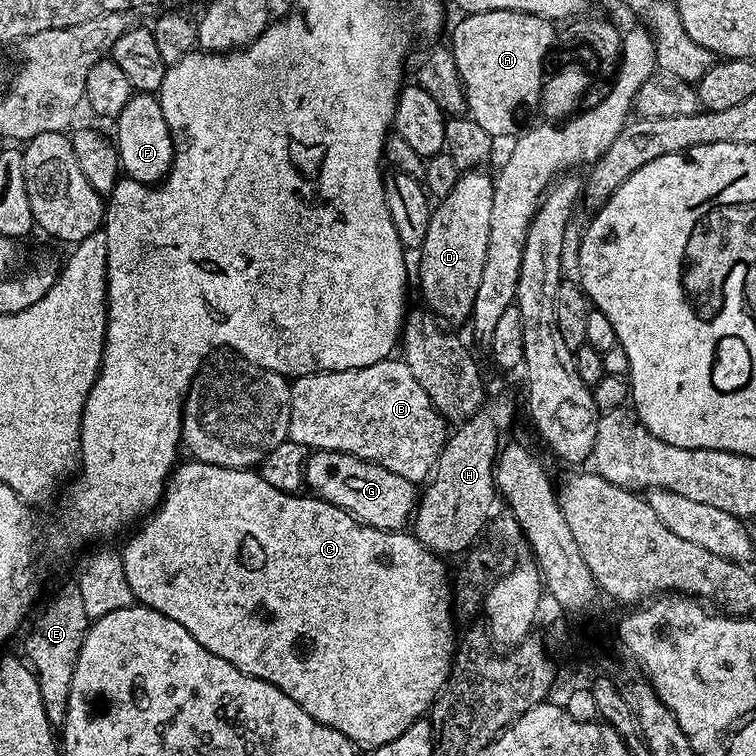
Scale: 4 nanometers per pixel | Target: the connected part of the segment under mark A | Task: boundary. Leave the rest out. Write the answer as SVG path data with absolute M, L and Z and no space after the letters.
M518 10L470 12L459 18L450 47L466 94L467 115L494 138L515 137L520 107L535 105L541 99L541 88L546 79L544 59L556 40L553 21Z

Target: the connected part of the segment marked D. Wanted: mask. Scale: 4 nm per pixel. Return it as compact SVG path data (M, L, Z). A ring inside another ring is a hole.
M484 170L463 173L459 182L454 186L454 190L450 190L450 194L443 196L435 205L430 218L430 230L426 230L426 242L418 250L420 292L425 300L423 303L441 321L449 325L460 324L463 320L465 323L471 317L474 298L478 294L478 281L482 279L482 266L486 266L486 242L490 242L490 209L494 202L492 181L493 177L487 176Z

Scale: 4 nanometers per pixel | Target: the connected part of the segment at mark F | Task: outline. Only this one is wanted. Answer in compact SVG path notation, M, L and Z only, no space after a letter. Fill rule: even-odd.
M136 92L130 102L122 106L114 118L114 124L114 143L123 175L143 184L159 185L172 168L172 135L166 126L159 99L150 92Z

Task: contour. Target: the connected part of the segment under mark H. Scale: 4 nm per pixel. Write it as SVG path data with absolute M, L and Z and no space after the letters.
M508 396L485 399L480 409L459 425L444 442L432 475L418 496L414 513L414 535L431 552L460 552L476 540L488 520L492 503L497 503L496 457L500 454L504 431L516 416L516 404Z

